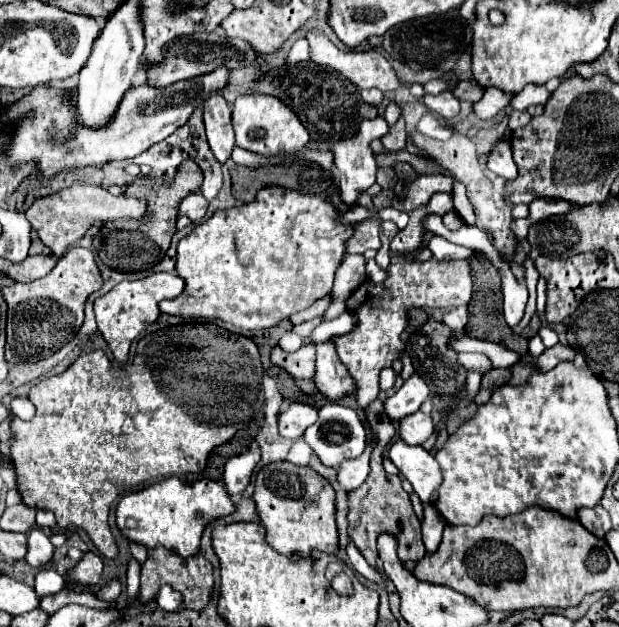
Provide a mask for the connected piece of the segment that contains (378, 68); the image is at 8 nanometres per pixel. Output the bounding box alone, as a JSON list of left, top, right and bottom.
[309,29,400,92]

